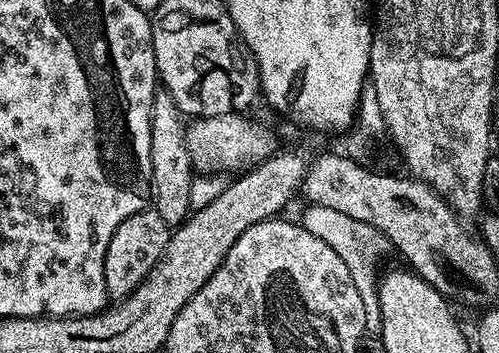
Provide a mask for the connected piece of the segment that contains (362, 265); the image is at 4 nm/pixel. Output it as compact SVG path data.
M307 204L304 209L301 217L299 217L299 223L303 229L309 231L309 234L321 238L327 246L331 246L340 255L342 262L348 267L353 277L354 285L357 287L359 295L361 295L361 302L364 303L366 333L368 335L378 335L382 331L383 323L380 318L377 262L387 252L390 253L391 247L388 240L375 227L351 219L347 214L330 209L329 206Z

